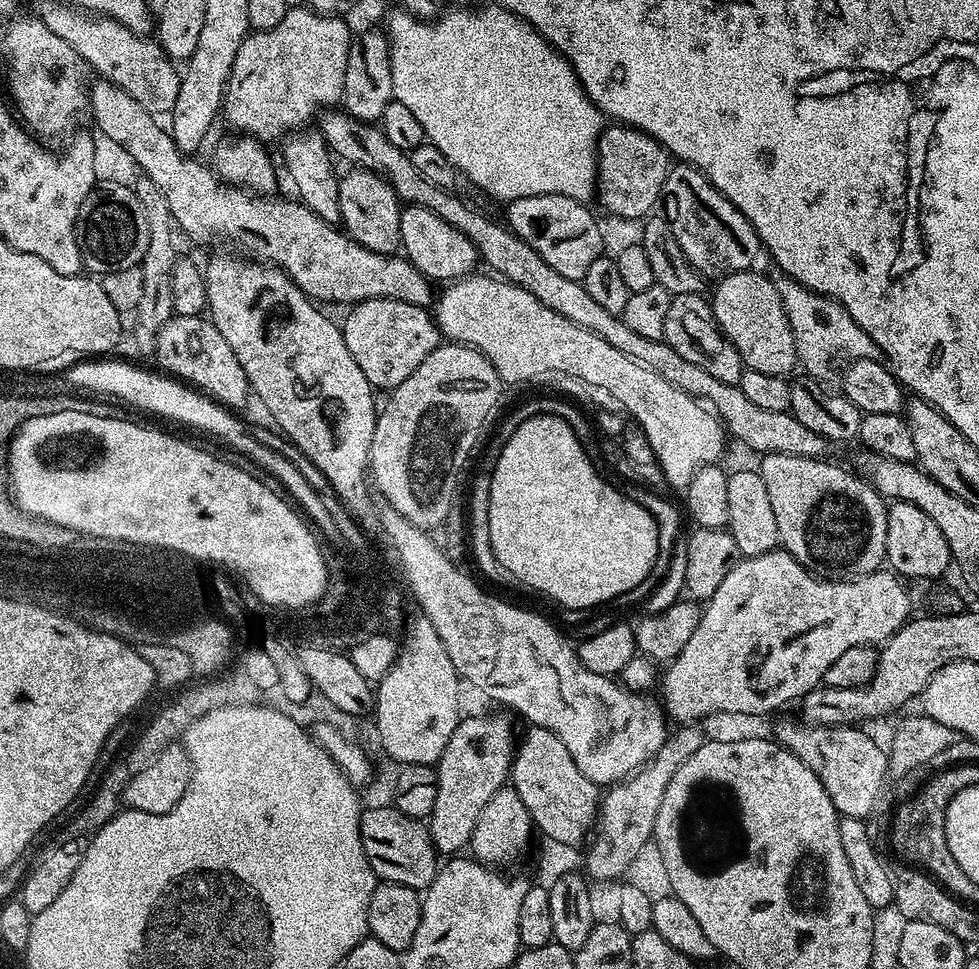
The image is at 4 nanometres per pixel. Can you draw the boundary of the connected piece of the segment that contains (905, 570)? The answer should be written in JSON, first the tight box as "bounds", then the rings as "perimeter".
{"bounds":[884,500,952,581],"perimeter":[[[897,500],[888,504],[884,558],[891,571],[909,581],[932,580],[935,576],[942,575],[952,564],[946,534],[942,534],[942,530],[938,530],[938,526],[934,526],[934,521],[927,514],[922,514],[922,510],[918,510],[918,506],[905,500]]]}

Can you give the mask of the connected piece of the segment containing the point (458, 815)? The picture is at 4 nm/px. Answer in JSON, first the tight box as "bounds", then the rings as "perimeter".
{"bounds":[426,715,513,854],"perimeter":[[[465,715],[461,719],[454,734],[450,734],[450,742],[446,742],[446,750],[442,750],[442,758],[435,765],[438,799],[434,801],[434,810],[426,823],[428,833],[432,835],[432,845],[437,853],[456,854],[471,845],[474,822],[478,822],[478,814],[482,814],[482,806],[486,806],[486,802],[490,802],[490,798],[494,798],[494,794],[498,794],[498,790],[509,783],[513,755],[512,724],[506,717]]]}

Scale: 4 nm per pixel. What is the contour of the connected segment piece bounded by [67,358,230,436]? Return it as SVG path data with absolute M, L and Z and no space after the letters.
M100 358L95 362L73 363L67 373L68 380L80 388L89 388L92 392L101 392L101 397L125 400L144 412L153 412L156 416L165 416L168 420L177 420L180 424L189 424L192 428L201 428L212 436L224 436L228 432L229 409L215 400L201 394L197 389L159 371L147 372L144 368L135 368L132 364L123 364L120 360Z

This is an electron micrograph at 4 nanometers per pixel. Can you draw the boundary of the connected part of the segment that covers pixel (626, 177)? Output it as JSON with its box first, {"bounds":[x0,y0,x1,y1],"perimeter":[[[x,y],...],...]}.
{"bounds":[596,123,669,219],"perimeter":[[[613,123],[605,127],[596,142],[596,200],[604,209],[620,218],[643,219],[663,197],[669,169],[668,152],[655,138],[637,128]]]}

